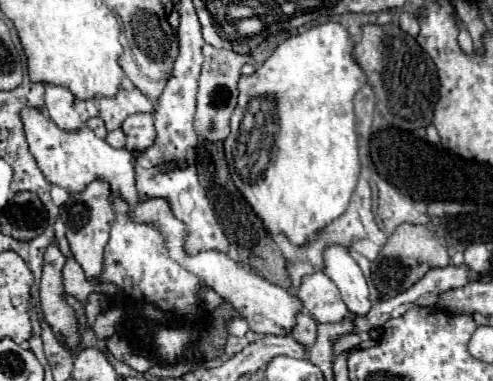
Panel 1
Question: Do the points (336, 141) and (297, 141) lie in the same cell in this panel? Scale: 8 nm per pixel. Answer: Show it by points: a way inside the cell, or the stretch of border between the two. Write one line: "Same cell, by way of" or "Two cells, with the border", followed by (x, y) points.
Same cell, by way of (334, 138)

